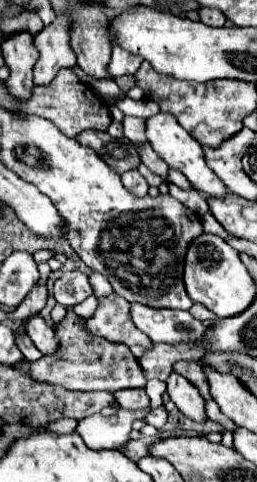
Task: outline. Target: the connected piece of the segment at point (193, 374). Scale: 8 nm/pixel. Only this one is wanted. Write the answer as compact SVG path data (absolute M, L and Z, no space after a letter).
M179 361L179 363L175 363L173 369L175 369L179 375L183 375L185 379L189 379L189 381L199 389L199 393L203 395L203 399L209 399L209 397L211 397L211 395L209 395L207 377L203 375L203 371L201 371L201 367L199 367L197 361Z

